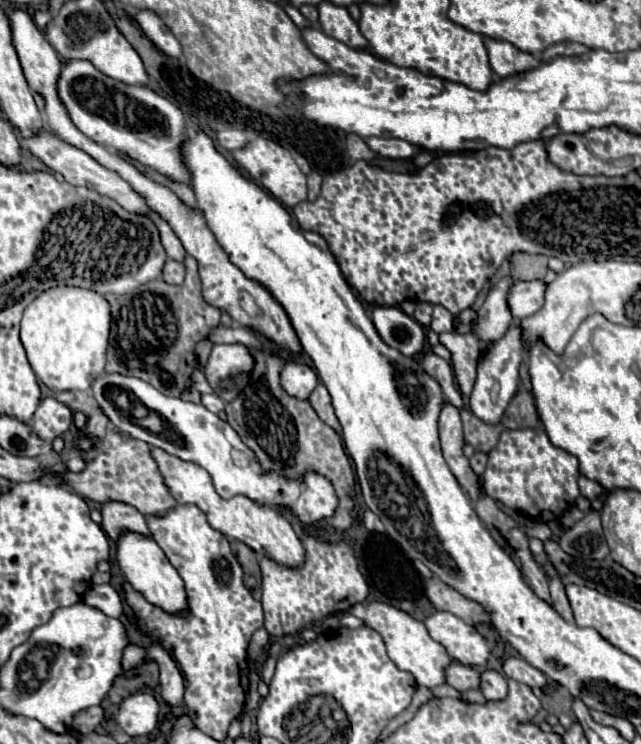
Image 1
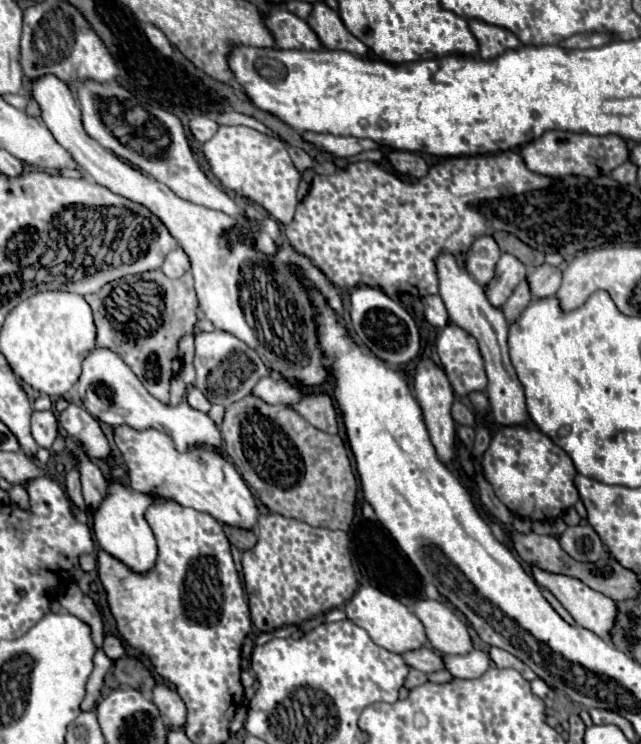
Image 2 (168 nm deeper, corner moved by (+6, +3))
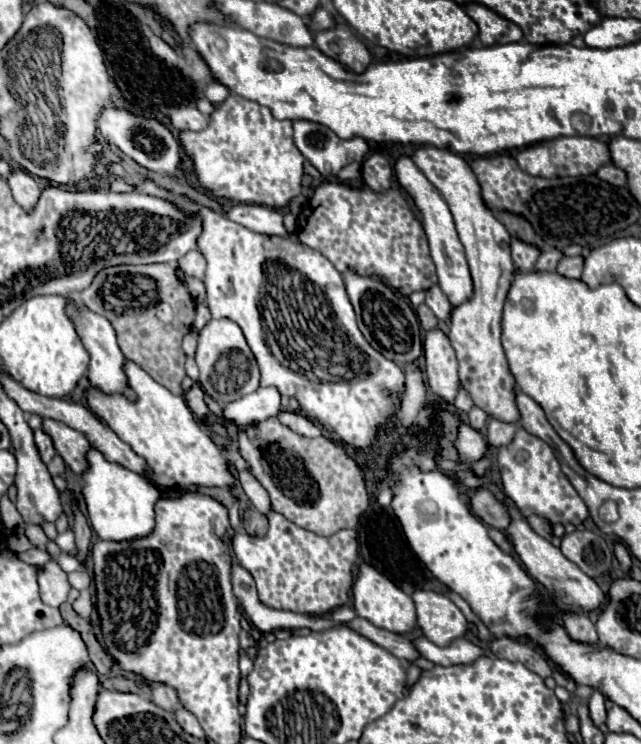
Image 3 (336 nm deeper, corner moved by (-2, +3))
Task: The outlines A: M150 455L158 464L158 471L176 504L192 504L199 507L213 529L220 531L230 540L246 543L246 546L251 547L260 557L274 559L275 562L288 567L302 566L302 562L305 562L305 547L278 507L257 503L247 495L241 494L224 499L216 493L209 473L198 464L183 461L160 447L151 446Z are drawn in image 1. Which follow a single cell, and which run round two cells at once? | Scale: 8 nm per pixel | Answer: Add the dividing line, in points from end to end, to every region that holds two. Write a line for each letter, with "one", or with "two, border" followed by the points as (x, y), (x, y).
A: one

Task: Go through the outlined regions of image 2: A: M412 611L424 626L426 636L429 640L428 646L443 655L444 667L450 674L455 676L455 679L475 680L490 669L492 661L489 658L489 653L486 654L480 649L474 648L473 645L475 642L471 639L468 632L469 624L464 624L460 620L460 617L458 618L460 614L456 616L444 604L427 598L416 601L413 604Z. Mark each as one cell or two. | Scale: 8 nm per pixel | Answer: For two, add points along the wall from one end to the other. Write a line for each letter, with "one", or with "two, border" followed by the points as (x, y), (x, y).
A: two, border (473, 647), (466, 654), (443, 655)

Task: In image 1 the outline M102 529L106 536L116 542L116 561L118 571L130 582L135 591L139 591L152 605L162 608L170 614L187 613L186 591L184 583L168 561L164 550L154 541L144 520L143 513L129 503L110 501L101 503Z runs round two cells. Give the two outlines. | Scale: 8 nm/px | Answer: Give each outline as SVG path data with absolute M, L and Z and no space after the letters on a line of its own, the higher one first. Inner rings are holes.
M110 501L101 503L102 529L114 542L124 531L134 531L151 536L143 513L129 503Z
M124 531L115 544L118 571L130 582L135 591L139 591L149 603L167 613L187 613L184 583L153 537L134 531Z

